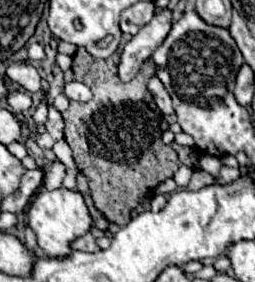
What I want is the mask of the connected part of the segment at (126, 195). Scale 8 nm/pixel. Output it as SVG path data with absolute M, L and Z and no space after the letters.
M124 34L121 44L114 56L110 58L92 58L86 50L78 48L74 54L74 80L86 84L94 98L88 102L70 102L70 108L62 114L64 116L64 138L72 148L74 160L78 170L88 178L88 186L90 186L90 194L92 200L96 204L96 210L110 222L116 226L126 226L130 222L130 212L144 200L144 196L156 188L162 180L172 178L174 172L178 170L180 162L178 162L178 154L166 146L162 142L162 132L164 132L164 116L158 110L154 98L150 96L146 84L150 80L150 76L154 76L154 62L148 60L142 70L138 72L138 76L134 76L130 82L122 82L118 78L118 62L125 44L132 38L129 34Z

